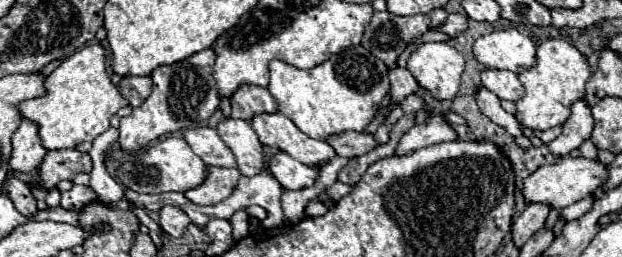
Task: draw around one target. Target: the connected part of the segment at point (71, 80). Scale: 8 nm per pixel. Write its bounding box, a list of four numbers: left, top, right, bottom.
[20,44,128,150]

